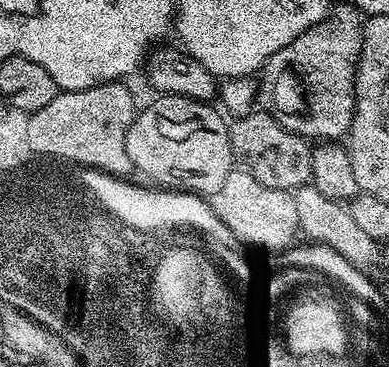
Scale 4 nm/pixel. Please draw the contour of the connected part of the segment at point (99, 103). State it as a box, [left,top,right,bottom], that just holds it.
[26,82,137,177]

